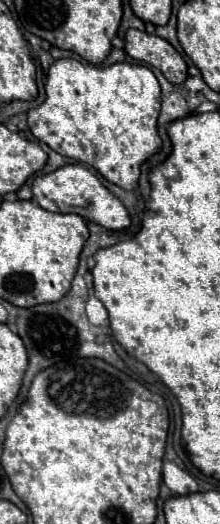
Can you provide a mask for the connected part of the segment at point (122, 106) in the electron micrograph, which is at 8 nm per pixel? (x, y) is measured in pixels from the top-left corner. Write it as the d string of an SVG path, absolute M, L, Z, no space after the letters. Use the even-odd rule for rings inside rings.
M76 58L56 60L45 85L46 100L28 112L28 128L54 152L96 168L108 182L136 190L140 166L162 150L156 130L160 84L142 64L94 66Z

